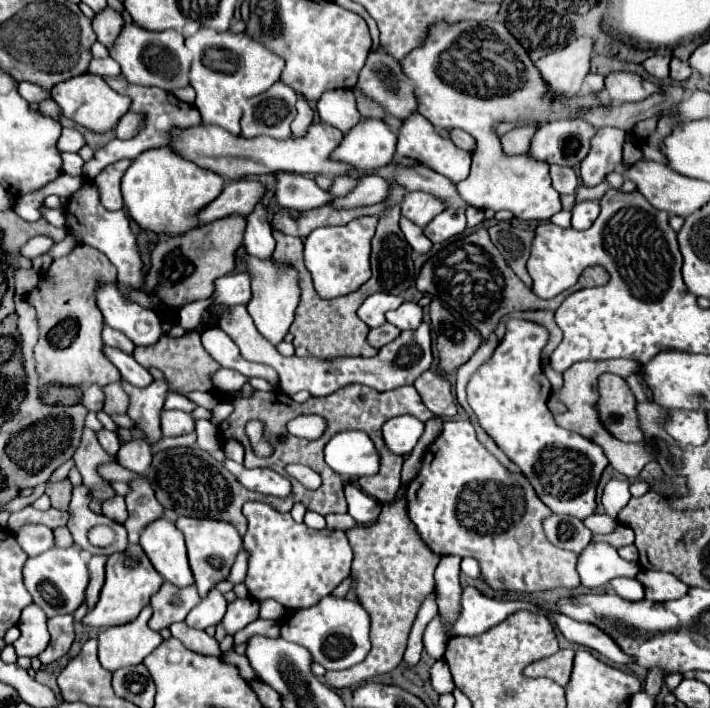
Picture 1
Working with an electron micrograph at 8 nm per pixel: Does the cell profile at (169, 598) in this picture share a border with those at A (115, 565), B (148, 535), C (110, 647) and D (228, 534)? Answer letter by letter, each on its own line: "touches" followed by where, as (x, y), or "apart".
A: touches (154, 593)
B: touches (178, 586)
C: touches (150, 618)
D: touches (197, 590)

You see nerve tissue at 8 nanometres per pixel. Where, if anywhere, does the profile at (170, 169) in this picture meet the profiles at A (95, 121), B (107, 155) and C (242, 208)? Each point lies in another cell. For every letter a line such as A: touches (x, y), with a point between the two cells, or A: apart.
A: apart
B: touches (149, 149)
C: touches (210, 203)

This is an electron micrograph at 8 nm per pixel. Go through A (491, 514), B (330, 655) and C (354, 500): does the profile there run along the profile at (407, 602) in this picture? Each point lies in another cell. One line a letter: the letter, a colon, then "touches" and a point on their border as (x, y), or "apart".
A: touches (416, 527)
B: touches (369, 639)
C: touches (375, 520)

